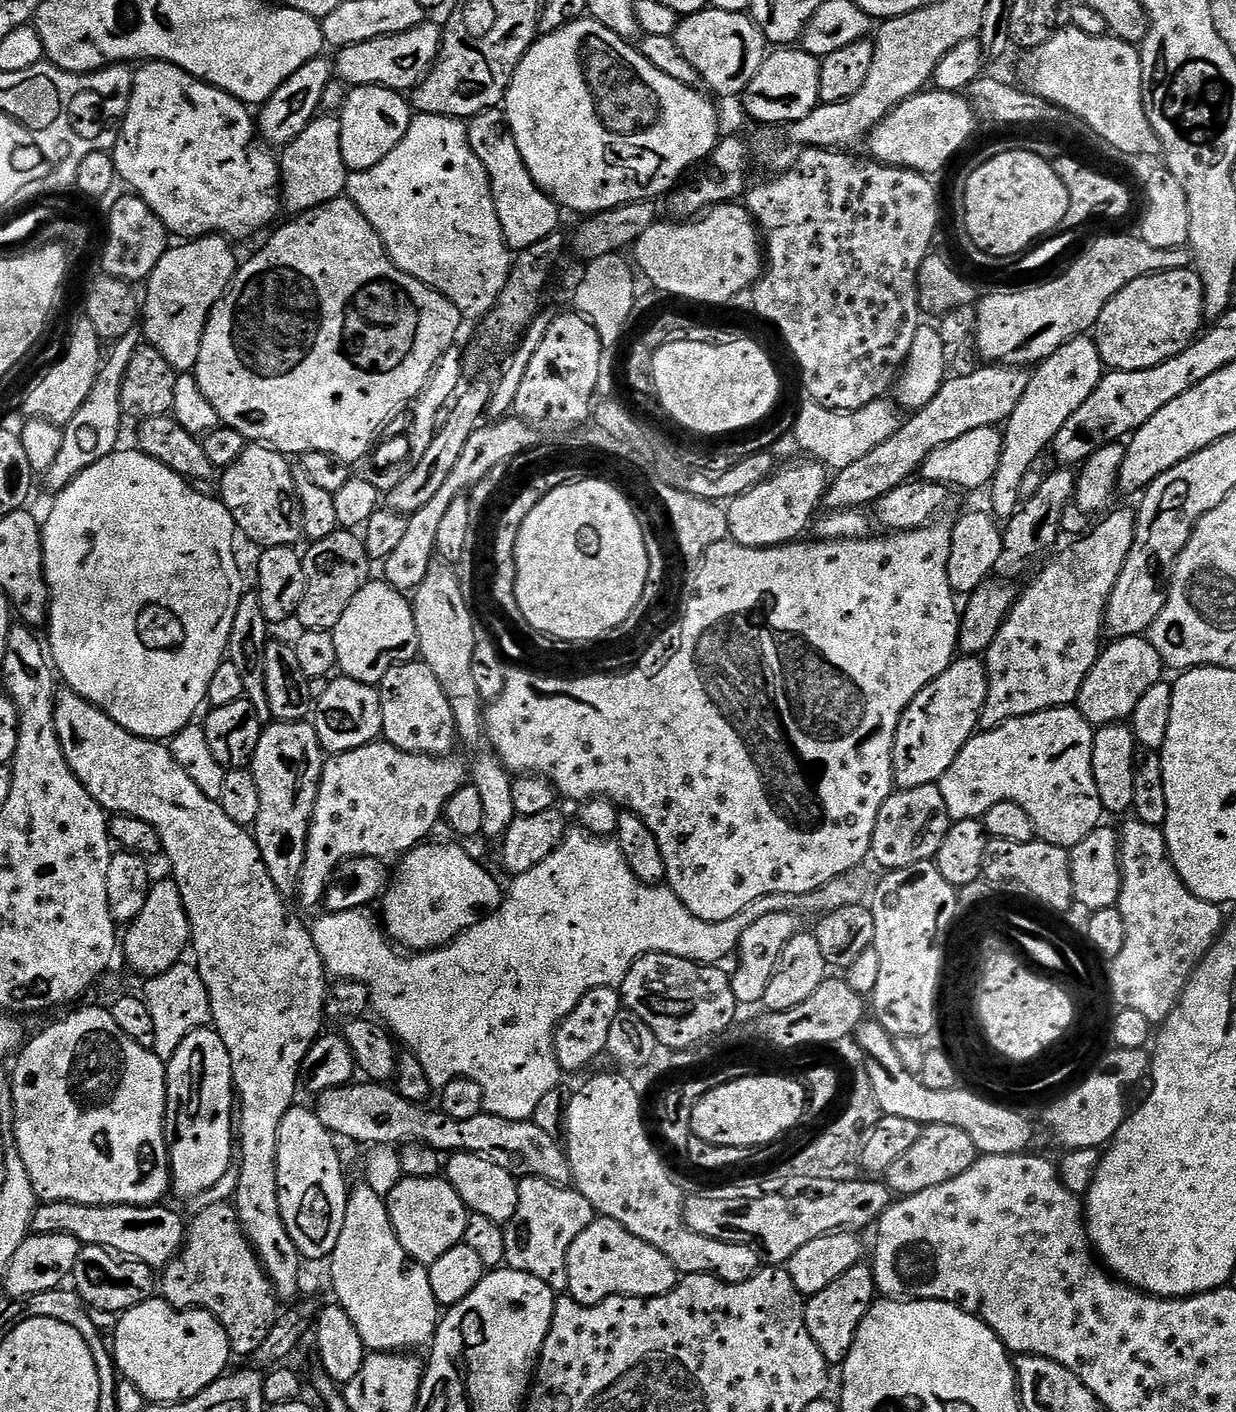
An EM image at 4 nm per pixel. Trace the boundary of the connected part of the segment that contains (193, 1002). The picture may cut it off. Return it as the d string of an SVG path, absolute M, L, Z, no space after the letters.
M181 962L166 970L161 976L151 977L142 989L146 1006L150 1006L150 1014L154 1017L154 1046L152 1051L161 1058L171 1058L180 1043L195 1032L205 1027L212 1019L210 998L206 990L206 982L202 982L200 971L191 963Z

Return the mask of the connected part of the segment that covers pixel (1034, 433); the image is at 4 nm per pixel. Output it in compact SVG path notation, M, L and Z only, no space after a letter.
M1081 334L1073 340L1067 340L1062 347L1054 350L1054 354L1050 354L1050 358L1035 365L1034 371L1028 378L1026 394L1022 394L1014 414L1010 414L1010 418L1002 428L1004 438L1002 458L998 458L998 470L990 485L993 508L991 511L997 517L1007 518L1016 513L1016 509L1021 505L1019 491L1022 478L1027 471L1037 467L1036 459L1043 452L1045 455L1058 430L1066 426L1070 414L1074 414L1074 410L1078 410L1078 406L1082 406L1082 402L1086 402L1086 398L1094 394L1105 371L1096 341L1088 334Z

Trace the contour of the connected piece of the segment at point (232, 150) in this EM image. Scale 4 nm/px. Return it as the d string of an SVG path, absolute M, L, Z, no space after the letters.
M161 60L144 62L132 73L132 93L130 102L126 106L124 122L120 125L120 137L116 139L115 148L111 149L112 161L116 163L116 174L121 181L129 184L131 191L144 200L146 206L164 223L168 232L176 238L195 238L197 236L214 236L223 234L225 237L242 236L246 232L256 232L267 224L277 223L276 215L282 212L282 193L280 191L280 165L275 155L267 152L269 149L248 148L252 144L252 132L254 136L254 116L250 113L249 105L236 100L229 92L215 88L213 84L202 82L186 70L182 70L173 64L167 64Z

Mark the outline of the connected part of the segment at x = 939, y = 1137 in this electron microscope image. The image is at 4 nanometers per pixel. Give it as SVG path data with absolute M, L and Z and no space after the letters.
M929 1124L921 1127L918 1142L914 1142L914 1147L890 1166L882 1179L897 1197L913 1196L922 1194L922 1190L931 1190L933 1186L942 1186L942 1182L950 1182L950 1178L958 1178L958 1174L966 1174L977 1158L974 1138L970 1138L970 1134L958 1130L958 1126Z

